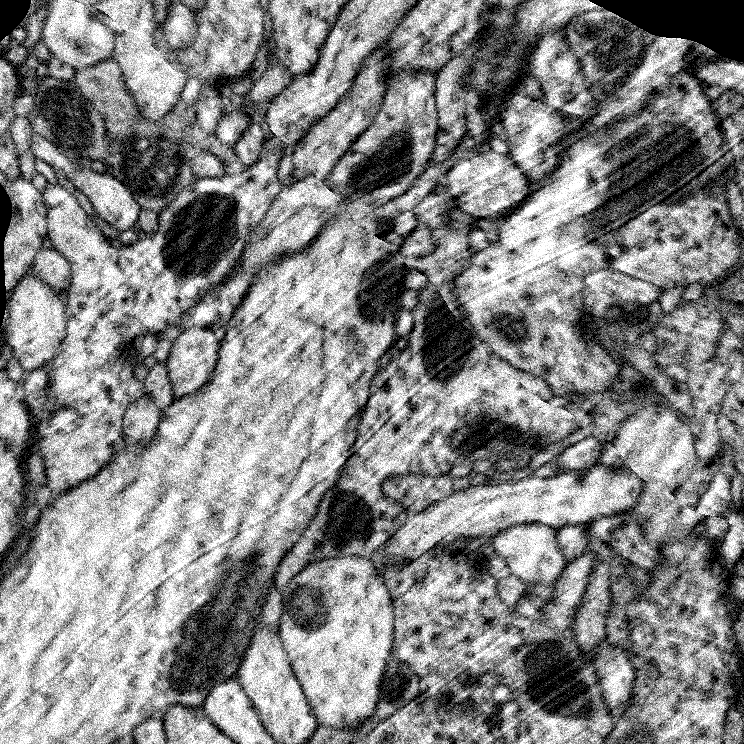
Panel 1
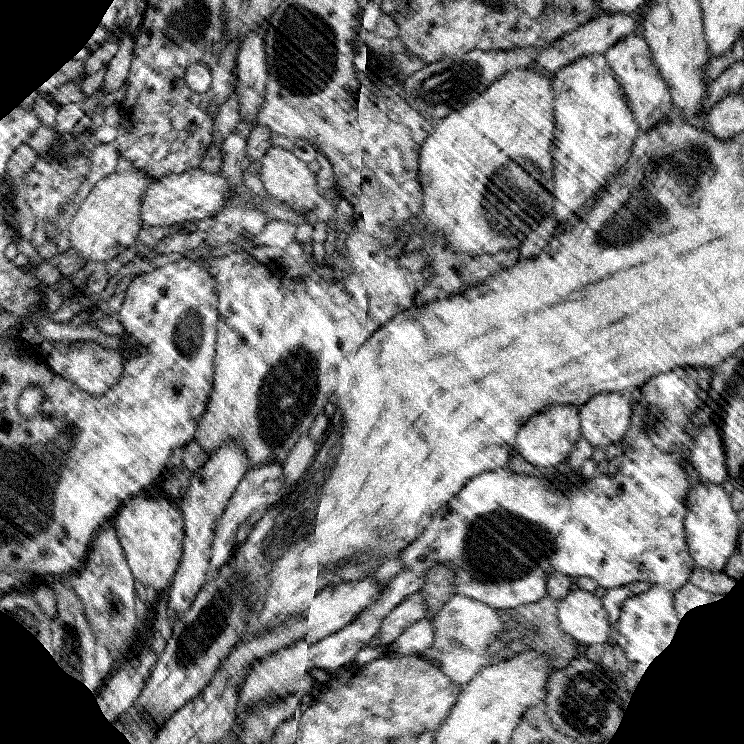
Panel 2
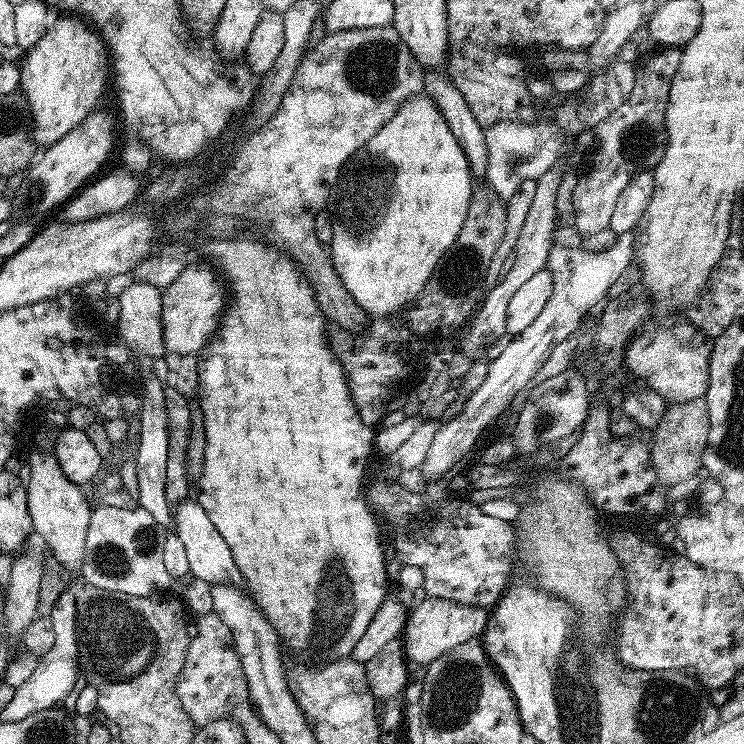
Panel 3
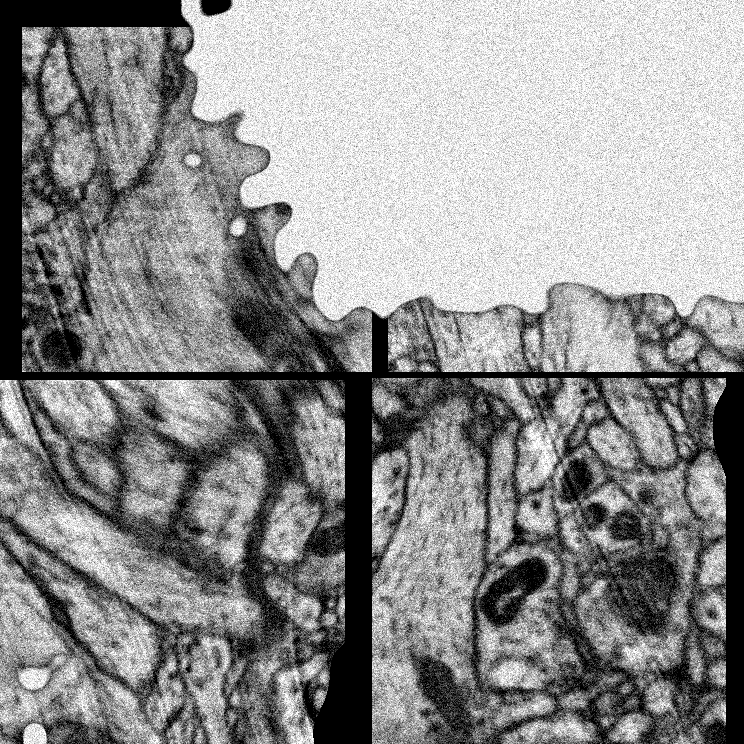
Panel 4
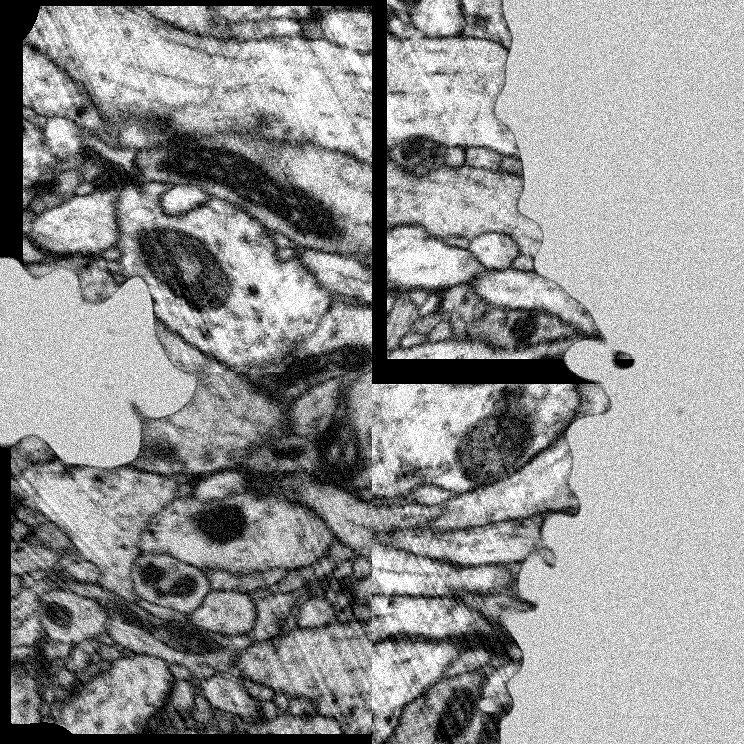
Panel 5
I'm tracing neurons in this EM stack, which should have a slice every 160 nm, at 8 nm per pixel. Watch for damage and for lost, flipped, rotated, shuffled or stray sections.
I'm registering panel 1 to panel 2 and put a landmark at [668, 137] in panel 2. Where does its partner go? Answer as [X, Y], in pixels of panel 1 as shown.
[197, 687]

